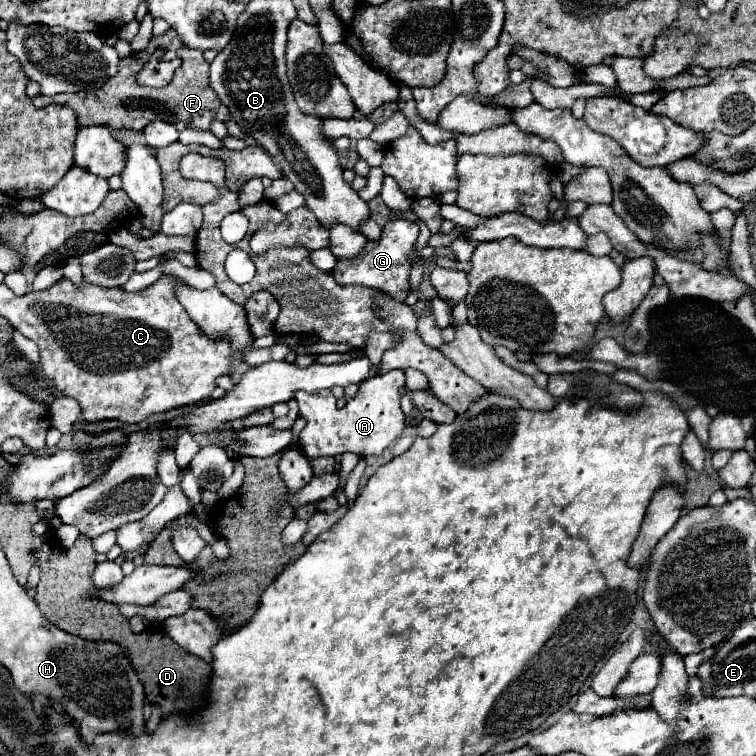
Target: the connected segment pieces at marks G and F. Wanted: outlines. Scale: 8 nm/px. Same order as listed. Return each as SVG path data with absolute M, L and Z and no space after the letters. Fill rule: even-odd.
M406 219L386 223L382 227L382 235L378 241L368 241L366 247L362 249L362 253L356 255L354 259L338 259L338 263L330 271L330 275L334 275L336 283L340 283L340 285L378 287L378 289L390 293L400 303L404 303L408 297L408 291L410 291L410 271L412 271L410 251L414 247L418 235L420 235L418 223L412 223Z
M168 31L164 37L154 37L150 41L150 45L144 51L132 53L130 57L120 61L120 71L118 75L114 75L114 79L108 79L104 83L104 87L96 89L96 91L80 91L80 93L58 93L58 95L38 95L34 99L36 107L46 107L46 105L66 105L70 109L76 111L78 115L78 123L80 127L90 127L90 125L106 125L110 129L142 129L146 127L146 123L150 121L166 121L166 123L174 123L178 127L178 131L192 127L192 129L210 129L210 121L212 119L220 119L224 121L228 117L226 107L222 107L222 103L218 103L218 97L214 95L214 91L210 91L208 85L208 63L202 55L202 51L194 51L188 47L182 47L182 43L178 43L178 37L174 35L174 31ZM156 49L164 49L164 59L182 59L182 65L174 71L172 81L166 87L154 89L154 87L144 87L138 83L138 73L140 69L148 63L148 59L152 57L152 53Z

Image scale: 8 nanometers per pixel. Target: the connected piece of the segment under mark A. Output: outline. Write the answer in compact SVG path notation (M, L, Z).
M394 369L384 375L370 377L360 385L356 397L352 397L342 409L336 407L336 397L330 389L316 393L298 391L294 395L300 417L306 419L304 429L298 435L298 447L308 459L334 457L342 453L356 453L360 457L380 455L390 443L394 443L404 431L404 413L400 409L400 389L404 387L404 371Z

